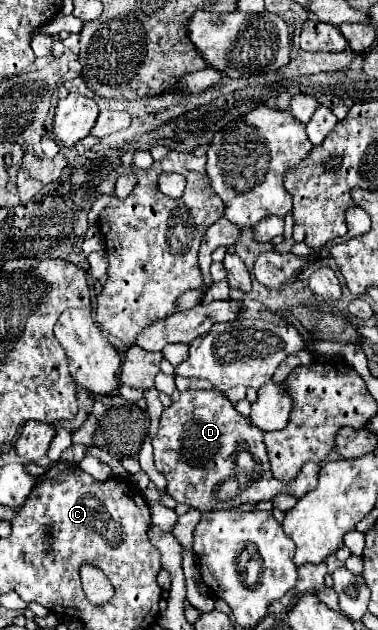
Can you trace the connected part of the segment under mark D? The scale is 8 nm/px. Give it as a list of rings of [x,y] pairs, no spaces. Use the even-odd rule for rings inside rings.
[[[216,389],[182,391],[178,399],[162,411],[158,433],[152,439],[156,469],[166,477],[166,491],[176,503],[186,503],[202,513],[234,509],[242,503],[270,501],[278,493],[302,497],[314,489],[318,483],[318,465],[312,461],[304,463],[292,481],[272,477],[264,435],[266,431],[252,425],[250,417],[240,415]]]

